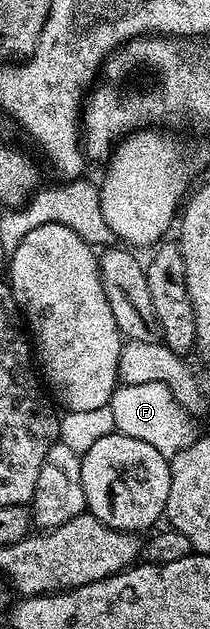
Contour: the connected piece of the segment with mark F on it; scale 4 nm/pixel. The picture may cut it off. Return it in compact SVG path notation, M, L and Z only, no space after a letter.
M125 383L112 392L110 404L116 431L126 437L138 437L146 445L154 445L158 453L169 457L178 454L194 438L189 412L181 407L166 383Z

